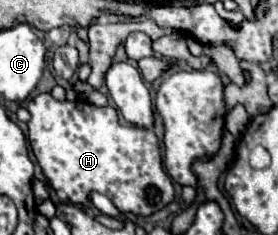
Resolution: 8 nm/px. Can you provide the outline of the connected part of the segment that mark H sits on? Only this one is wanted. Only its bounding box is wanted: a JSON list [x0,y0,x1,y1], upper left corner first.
[27,94,175,216]

